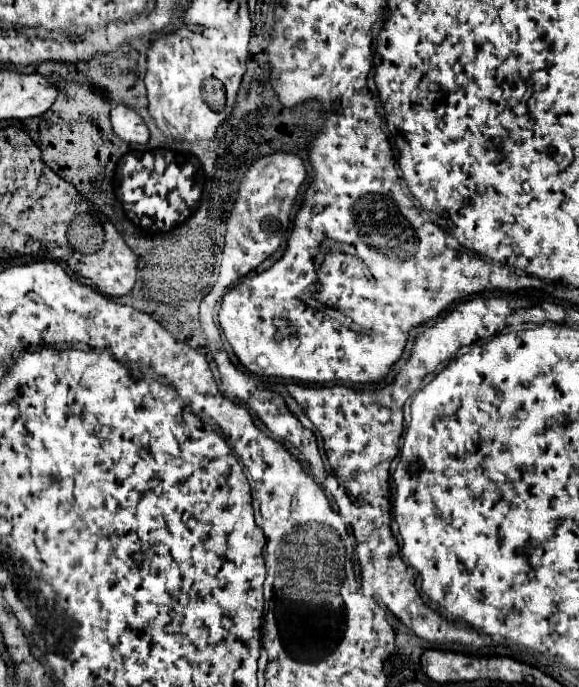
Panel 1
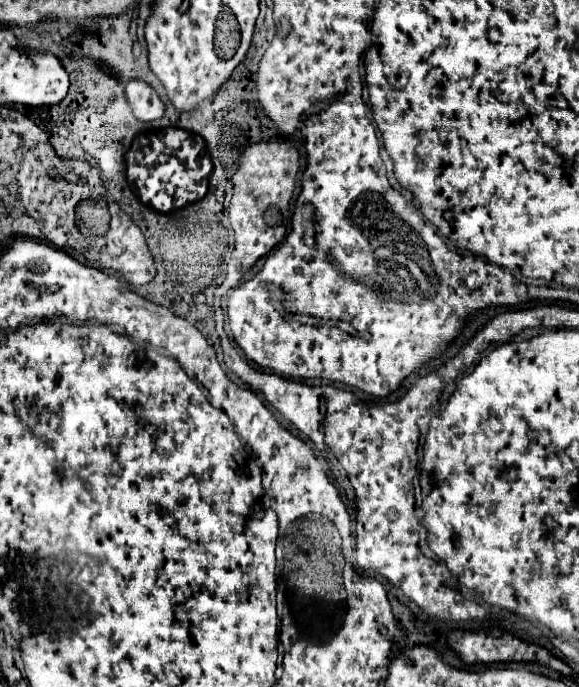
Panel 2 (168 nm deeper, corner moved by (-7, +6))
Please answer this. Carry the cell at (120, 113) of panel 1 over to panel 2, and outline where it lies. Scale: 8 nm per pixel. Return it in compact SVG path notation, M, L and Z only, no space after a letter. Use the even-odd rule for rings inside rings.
M132 80L126 86L126 100L128 100L130 110L136 120L152 122L152 120L160 120L164 114L164 102L142 80Z

